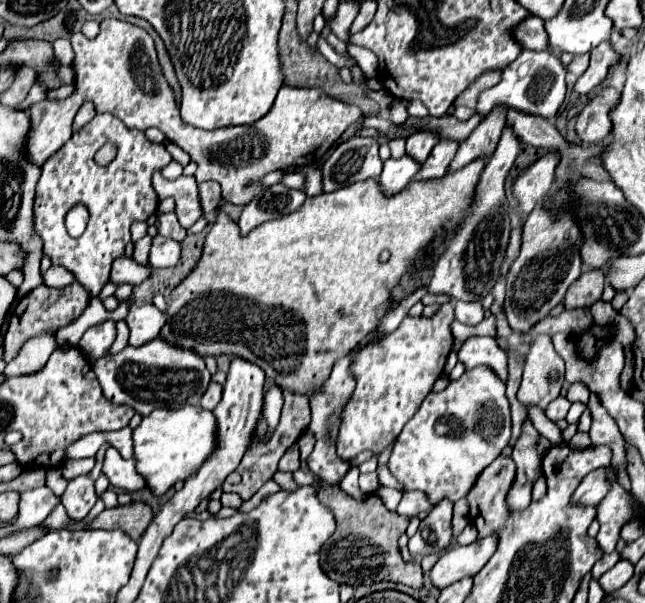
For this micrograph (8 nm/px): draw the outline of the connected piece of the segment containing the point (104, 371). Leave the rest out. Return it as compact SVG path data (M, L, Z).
M152 339L142 347L126 345L116 355L100 357L94 361L94 371L100 379L106 399L112 403L130 405L142 417L158 407L178 409L180 403L198 405L210 383L210 373L204 365L204 359L192 355L192 351L180 351L162 339Z

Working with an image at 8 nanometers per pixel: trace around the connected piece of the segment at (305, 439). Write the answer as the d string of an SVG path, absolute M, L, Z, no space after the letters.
M306 430L306 432L302 435L299 440L299 450L300 450L300 468L305 471L309 472L309 469L306 465L306 459L308 455L312 452L315 445L315 438L311 431Z

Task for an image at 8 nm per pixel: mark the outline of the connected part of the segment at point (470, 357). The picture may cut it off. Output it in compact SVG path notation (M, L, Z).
M468 337L464 347L458 351L458 361L466 367L466 371L486 365L504 383L508 381L508 357L492 337Z

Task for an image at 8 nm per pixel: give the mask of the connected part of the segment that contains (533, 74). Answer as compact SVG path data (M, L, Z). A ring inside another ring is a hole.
M522 51L520 59L516 59L516 63L512 63L512 67L506 67L502 71L500 83L494 85L492 89L482 91L480 111L488 113L496 105L506 105L506 107L518 109L522 113L540 115L544 119L550 119L558 113L560 105L564 103L564 95L566 95L564 75L566 75L564 65L550 51Z

